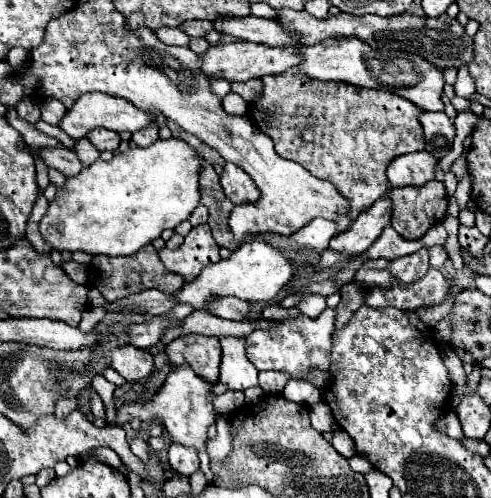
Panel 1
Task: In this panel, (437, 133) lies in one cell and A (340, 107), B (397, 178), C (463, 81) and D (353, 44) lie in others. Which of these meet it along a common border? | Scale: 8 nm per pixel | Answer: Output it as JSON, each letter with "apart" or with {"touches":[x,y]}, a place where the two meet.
{"A":{"touches":[421,128]},"B":{"touches":[431,153]},"C":"apart","D":{"touches":[432,111]}}

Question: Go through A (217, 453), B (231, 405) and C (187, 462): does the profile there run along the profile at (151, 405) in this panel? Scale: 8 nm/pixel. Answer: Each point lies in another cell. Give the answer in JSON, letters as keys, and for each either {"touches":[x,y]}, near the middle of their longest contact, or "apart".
{"A":{"touches":[207,451]},"B":{"touches":[214,406]},"C":{"touches":[191,448]}}

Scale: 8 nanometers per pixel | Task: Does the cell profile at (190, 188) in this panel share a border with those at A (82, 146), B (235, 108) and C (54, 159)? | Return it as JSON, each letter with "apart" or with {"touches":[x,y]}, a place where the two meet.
{"A":{"touches":[91,163]},"B":"apart","C":{"touches":[76,174]}}

